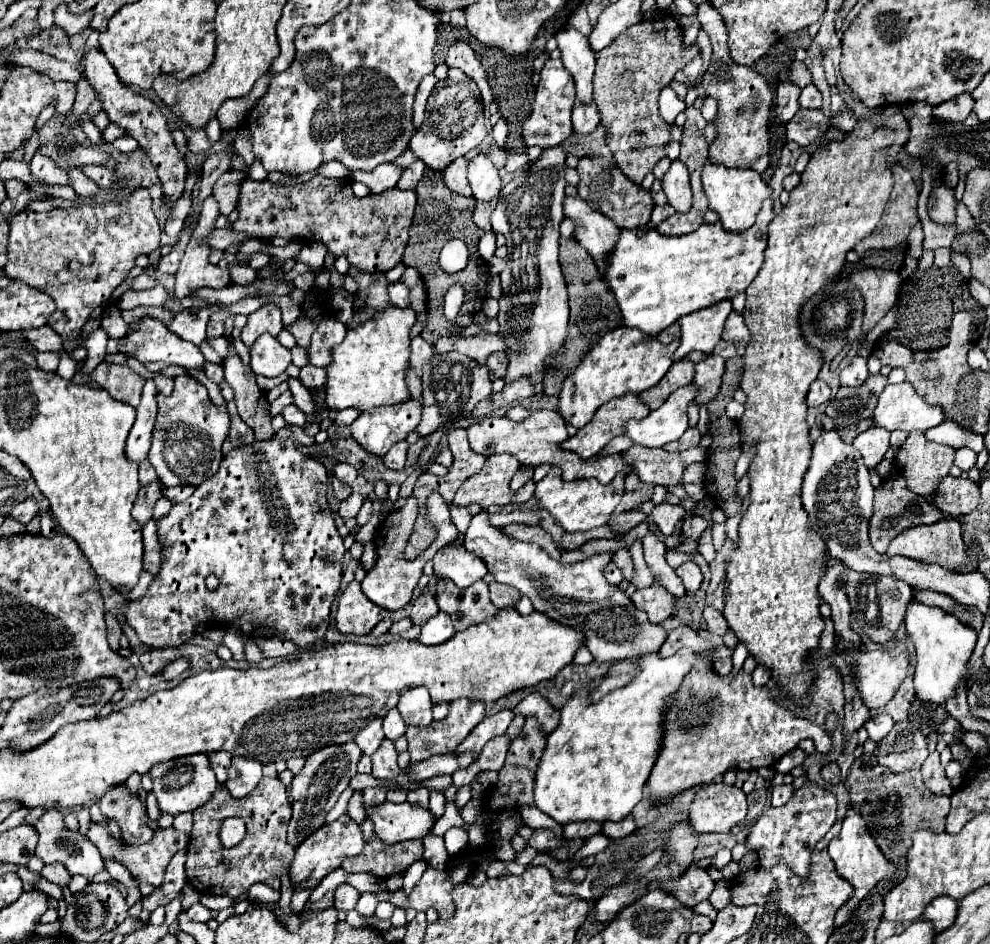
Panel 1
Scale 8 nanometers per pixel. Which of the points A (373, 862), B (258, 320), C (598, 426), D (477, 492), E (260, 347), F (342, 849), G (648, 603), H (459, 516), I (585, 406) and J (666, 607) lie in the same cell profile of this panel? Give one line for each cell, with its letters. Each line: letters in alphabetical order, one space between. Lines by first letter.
A
B
C
D
E
F
G J
H
I

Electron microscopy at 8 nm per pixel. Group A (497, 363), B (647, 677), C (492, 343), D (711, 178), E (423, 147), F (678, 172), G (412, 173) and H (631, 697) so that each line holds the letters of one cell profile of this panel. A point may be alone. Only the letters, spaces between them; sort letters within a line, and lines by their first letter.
A
B H
C
D
E
F
G

